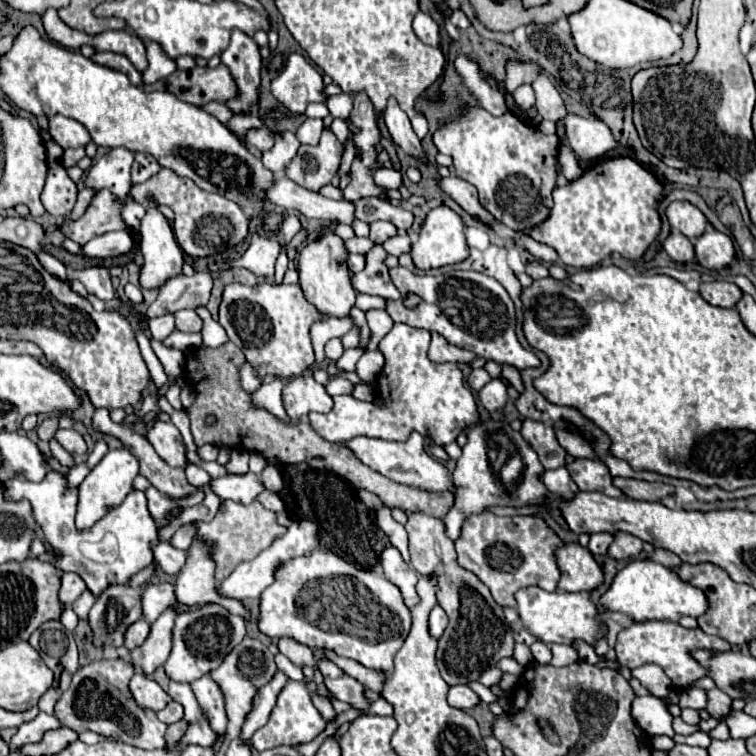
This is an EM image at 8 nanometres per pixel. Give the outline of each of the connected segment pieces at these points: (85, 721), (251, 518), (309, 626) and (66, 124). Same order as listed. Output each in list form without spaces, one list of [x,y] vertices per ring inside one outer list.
[[[99,660],[79,668],[73,674],[71,686],[63,692],[63,696],[55,704],[57,720],[75,732],[91,730],[143,750],[165,748],[167,724],[159,722],[155,718],[155,712],[139,710],[135,702],[131,702],[131,692],[127,690],[127,682],[131,680],[133,674],[135,674],[133,666],[123,660]]]
[[[223,500],[217,516],[211,522],[193,522],[193,526],[197,528],[195,540],[211,544],[211,560],[215,562],[215,578],[219,582],[225,580],[235,570],[237,564],[245,560],[253,560],[259,552],[271,546],[273,540],[281,538],[287,532],[287,528],[277,522],[275,512],[263,508],[259,500],[251,502],[249,506],[231,502],[231,500]]]
[[[317,548],[311,556],[293,558],[291,562],[283,564],[275,574],[275,582],[261,594],[259,610],[259,630],[263,634],[271,638],[289,636],[311,648],[331,648],[339,656],[353,658],[367,668],[383,670],[387,674],[391,674],[393,658],[403,646],[411,628],[411,614],[403,602],[399,588],[383,578],[377,568],[361,570],[335,556],[333,552],[321,548]]]
[[[59,114],[49,120],[49,134],[61,148],[79,148],[91,142],[91,136],[81,122]]]

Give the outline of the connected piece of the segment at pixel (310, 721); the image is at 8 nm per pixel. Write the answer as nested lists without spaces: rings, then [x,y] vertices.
[[[307,678],[303,682],[289,680],[285,684],[285,688],[281,690],[281,694],[277,698],[277,704],[275,704],[271,716],[269,716],[269,722],[263,728],[259,728],[251,738],[253,746],[259,752],[263,752],[267,748],[281,746],[281,744],[283,746],[295,746],[299,742],[309,742],[325,728],[325,720],[321,718],[319,710],[313,706],[311,698],[309,698],[309,690],[313,690],[313,682],[307,680]]]

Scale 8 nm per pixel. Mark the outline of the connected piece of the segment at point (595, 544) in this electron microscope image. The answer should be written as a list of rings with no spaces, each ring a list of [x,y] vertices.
[[[591,534],[591,540],[589,540],[589,550],[593,554],[607,554],[607,548],[609,544],[613,542],[613,534]]]

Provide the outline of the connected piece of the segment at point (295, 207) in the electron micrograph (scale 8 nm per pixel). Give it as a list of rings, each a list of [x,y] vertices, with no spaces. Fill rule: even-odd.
[[[281,176],[275,180],[275,186],[267,192],[267,198],[269,202],[277,206],[289,212],[299,212],[307,218],[333,220],[333,222],[343,222],[343,224],[355,222],[355,206],[351,202],[323,198],[317,192],[301,188],[287,176]]]

